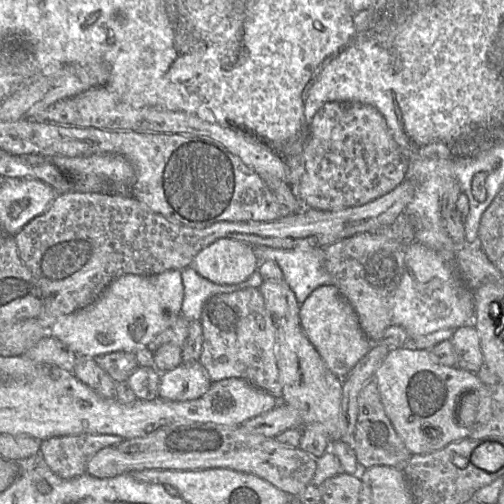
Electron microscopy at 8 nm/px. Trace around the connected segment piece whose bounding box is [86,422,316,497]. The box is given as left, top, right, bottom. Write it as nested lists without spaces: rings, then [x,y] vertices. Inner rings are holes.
[[[175,422],[145,437],[125,440],[101,449],[87,463],[86,473],[96,478],[111,478],[139,470],[196,471],[212,468],[255,475],[287,495],[296,497],[311,483],[316,461],[299,447],[284,447],[275,437],[250,433],[242,424]]]

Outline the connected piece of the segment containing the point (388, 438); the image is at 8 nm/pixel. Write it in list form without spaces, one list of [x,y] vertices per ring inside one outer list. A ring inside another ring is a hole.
[[[375,376],[363,385],[358,396],[354,452],[360,465],[360,470],[368,469],[372,466],[391,466],[401,469],[412,456],[384,410]]]

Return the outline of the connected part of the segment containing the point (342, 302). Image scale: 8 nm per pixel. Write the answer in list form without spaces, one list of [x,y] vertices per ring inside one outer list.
[[[332,284],[317,287],[302,303],[300,324],[326,366],[338,377],[345,378],[373,343],[362,330],[350,302]]]

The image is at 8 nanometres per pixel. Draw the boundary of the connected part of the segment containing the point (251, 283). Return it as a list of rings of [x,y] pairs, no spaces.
[[[186,267],[181,270],[181,276],[184,287],[181,315],[188,322],[200,320],[202,308],[211,296],[219,293],[231,293],[251,287],[259,288],[264,281],[259,271],[254,272],[245,281],[232,285],[217,284],[201,276],[192,267]]]

